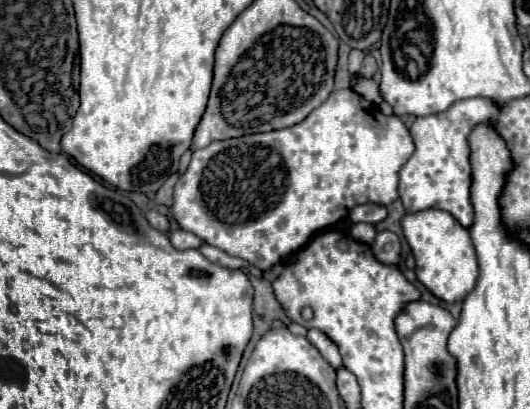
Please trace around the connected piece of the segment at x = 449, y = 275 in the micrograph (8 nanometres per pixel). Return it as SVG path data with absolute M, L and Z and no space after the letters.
M437 208L405 214L401 218L401 228L415 258L417 280L439 300L445 302L463 300L473 290L475 278L479 274L469 230L463 228L451 214Z

